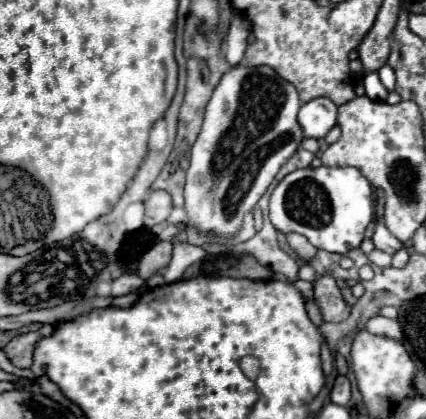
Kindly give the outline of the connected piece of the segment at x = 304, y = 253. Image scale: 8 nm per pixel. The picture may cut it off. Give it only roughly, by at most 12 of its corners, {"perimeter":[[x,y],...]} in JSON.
{"perimeter":[[288,234],[288,246],[300,260],[314,260],[316,248],[300,234]]}

